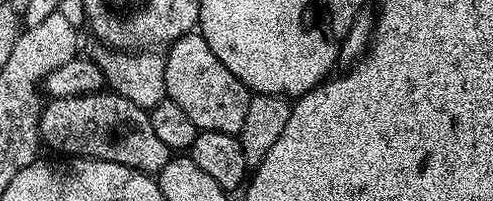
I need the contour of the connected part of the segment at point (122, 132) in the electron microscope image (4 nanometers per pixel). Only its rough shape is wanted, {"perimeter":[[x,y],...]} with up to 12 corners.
{"perimeter":[[112,92],[46,101],[46,147],[156,176],[167,144]]}

